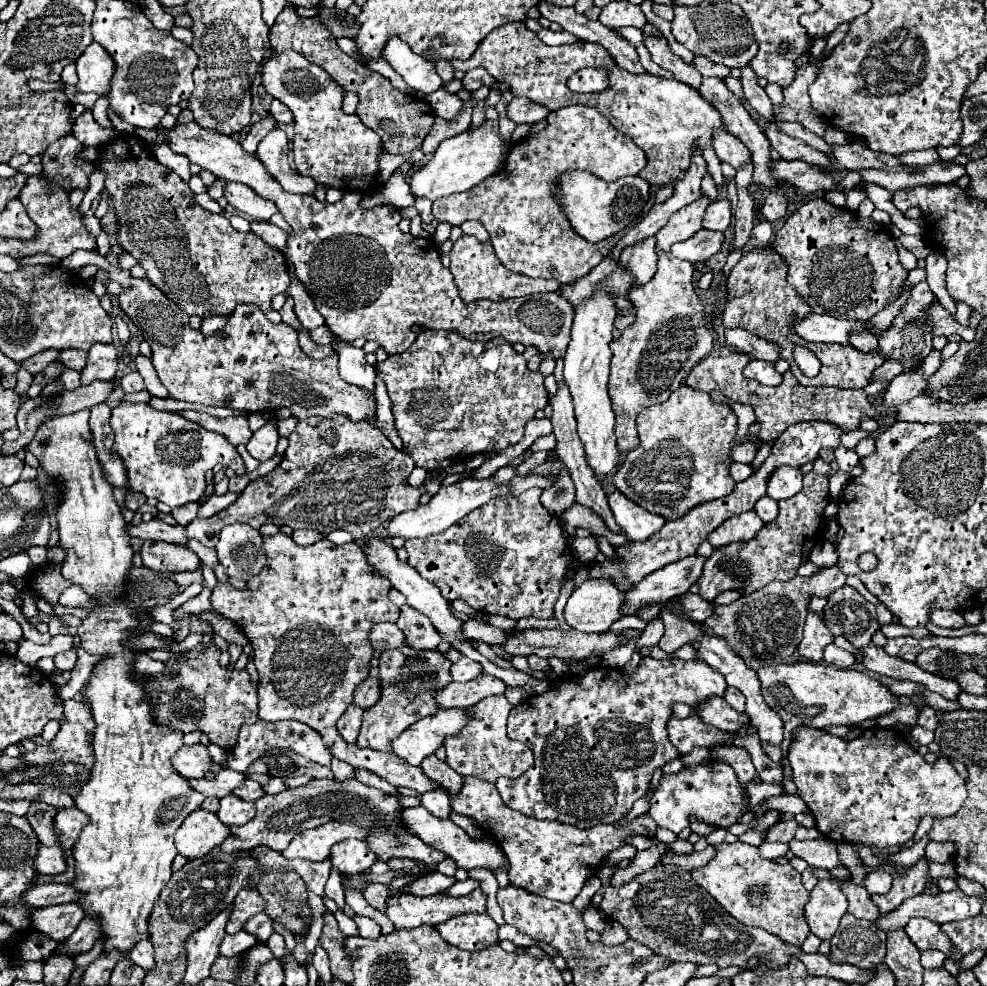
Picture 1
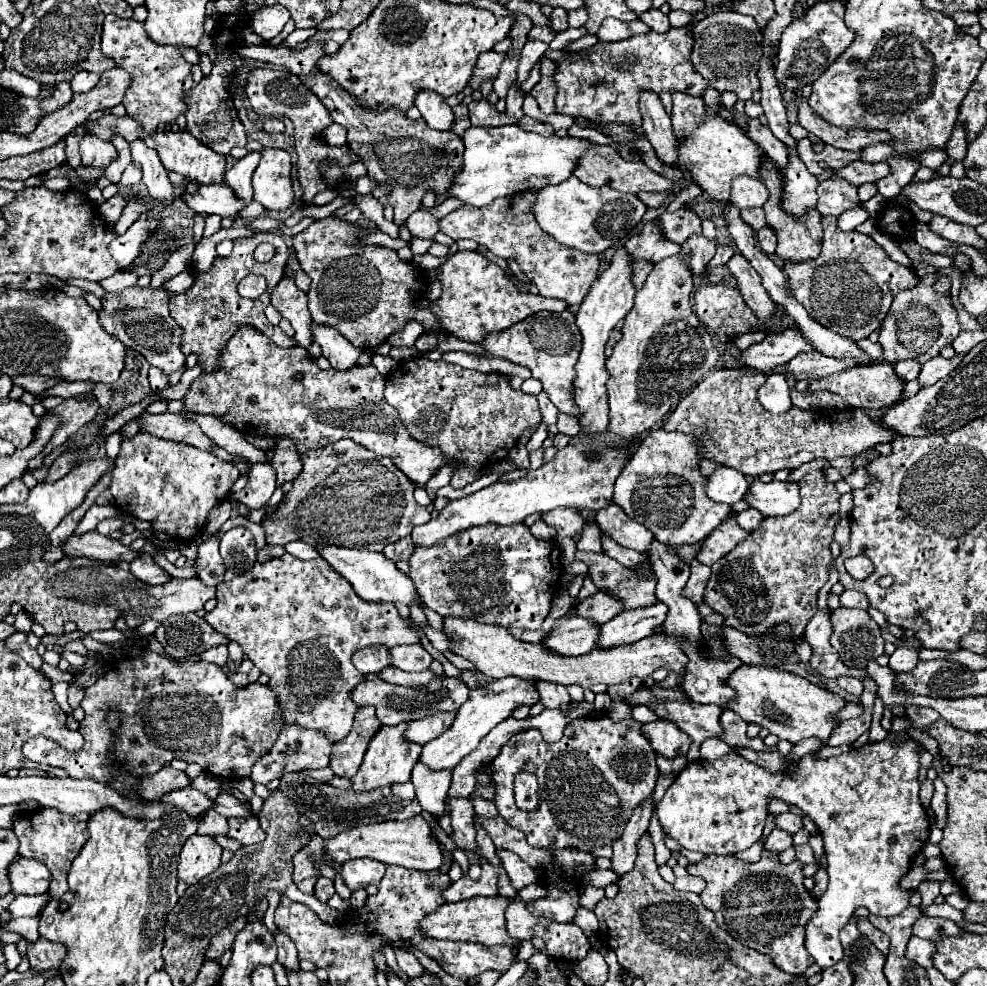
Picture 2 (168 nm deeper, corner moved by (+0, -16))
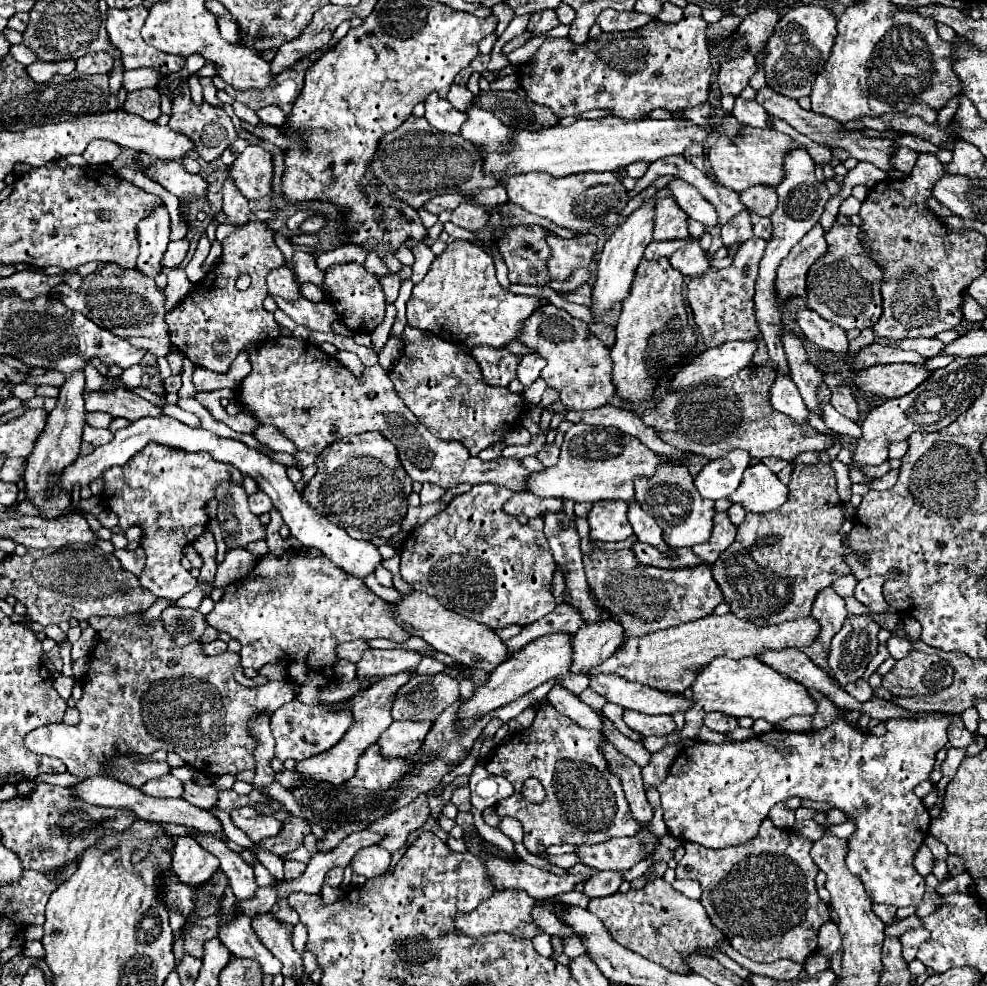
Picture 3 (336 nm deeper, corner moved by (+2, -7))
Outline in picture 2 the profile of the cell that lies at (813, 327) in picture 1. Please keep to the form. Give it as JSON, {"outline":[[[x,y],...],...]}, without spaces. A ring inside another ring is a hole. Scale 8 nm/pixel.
{"outline":[[[797,328],[771,332],[759,344],[753,344],[745,352],[741,352],[739,362],[743,366],[751,366],[763,374],[769,374],[773,368],[789,362],[799,352],[815,352],[815,348],[807,342],[809,340],[805,340],[803,332],[797,332]]]}

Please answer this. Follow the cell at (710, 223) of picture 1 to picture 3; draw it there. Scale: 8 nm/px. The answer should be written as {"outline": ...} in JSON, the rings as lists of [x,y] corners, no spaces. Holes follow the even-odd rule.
{"outline":[[[693,241],[693,243],[687,243],[687,247],[675,251],[671,257],[669,257],[669,263],[673,269],[679,269],[685,277],[691,277],[691,275],[701,275],[703,271],[707,271],[711,265],[709,265],[709,257],[701,251],[699,243]]]}

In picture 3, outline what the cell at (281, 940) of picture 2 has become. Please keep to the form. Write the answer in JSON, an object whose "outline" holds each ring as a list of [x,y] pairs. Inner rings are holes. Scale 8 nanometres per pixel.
{"outline":[[[277,899],[275,907],[271,907],[271,913],[283,923],[299,923],[299,915],[295,909],[291,909],[287,899]]]}

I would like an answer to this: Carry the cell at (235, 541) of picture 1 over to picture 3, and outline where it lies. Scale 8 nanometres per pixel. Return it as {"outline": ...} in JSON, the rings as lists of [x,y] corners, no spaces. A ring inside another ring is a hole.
{"outline":[[[233,479],[215,485],[215,499],[219,503],[217,517],[221,523],[227,549],[245,547],[251,541],[265,541],[267,533],[257,515],[249,511],[247,493],[243,483]]]}

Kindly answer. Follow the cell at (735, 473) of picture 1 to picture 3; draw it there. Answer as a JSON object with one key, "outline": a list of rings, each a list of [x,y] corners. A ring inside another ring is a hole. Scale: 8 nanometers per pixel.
{"outline":[[[731,451],[727,457],[713,459],[697,477],[695,487],[701,497],[717,501],[729,497],[741,481],[743,471],[749,467],[751,455],[749,451]]]}

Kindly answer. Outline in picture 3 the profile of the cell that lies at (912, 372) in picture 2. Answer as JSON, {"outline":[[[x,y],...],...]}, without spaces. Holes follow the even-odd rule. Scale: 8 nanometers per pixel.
{"outline":[[[931,337],[931,339],[903,339],[899,341],[899,347],[901,349],[907,349],[907,351],[919,351],[923,357],[935,357],[943,351],[945,343],[941,343],[937,337]]]}

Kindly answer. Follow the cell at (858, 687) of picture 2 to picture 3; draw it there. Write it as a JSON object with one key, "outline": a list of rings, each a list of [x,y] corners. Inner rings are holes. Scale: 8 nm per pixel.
{"outline":[[[857,681],[857,683],[849,683],[849,685],[845,685],[845,691],[851,695],[851,697],[855,697],[859,703],[865,703],[865,701],[869,701],[871,697],[873,697],[873,689],[869,687],[869,683],[865,683],[865,681]]]}

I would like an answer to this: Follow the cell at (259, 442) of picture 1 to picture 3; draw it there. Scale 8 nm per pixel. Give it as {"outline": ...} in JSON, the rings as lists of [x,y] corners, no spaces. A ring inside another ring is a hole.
{"outline":[[[259,491],[255,495],[249,495],[249,509],[255,515],[263,515],[273,509],[273,503],[271,503],[271,499],[267,499],[267,495],[263,495],[263,491]]]}

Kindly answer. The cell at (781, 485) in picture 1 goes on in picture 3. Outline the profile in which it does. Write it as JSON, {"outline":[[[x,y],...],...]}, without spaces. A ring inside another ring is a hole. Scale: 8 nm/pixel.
{"outline":[[[763,463],[751,465],[741,479],[741,485],[729,497],[731,503],[741,505],[747,513],[771,511],[787,501],[787,485],[783,485],[773,471]]]}

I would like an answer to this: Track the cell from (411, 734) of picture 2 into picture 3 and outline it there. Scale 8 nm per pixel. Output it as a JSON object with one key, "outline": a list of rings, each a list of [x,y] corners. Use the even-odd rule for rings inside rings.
{"outline":[[[393,721],[391,727],[387,731],[383,731],[383,735],[377,741],[381,747],[381,753],[387,759],[397,759],[397,757],[407,757],[409,753],[419,751],[431,725],[433,723],[429,723],[429,721],[423,721],[423,723]]]}

